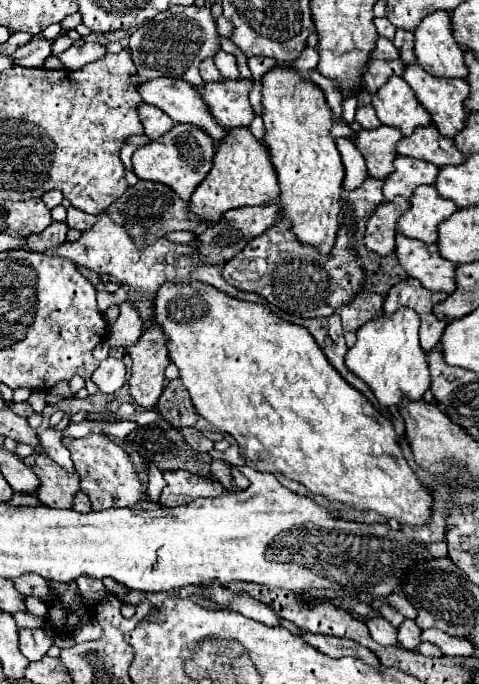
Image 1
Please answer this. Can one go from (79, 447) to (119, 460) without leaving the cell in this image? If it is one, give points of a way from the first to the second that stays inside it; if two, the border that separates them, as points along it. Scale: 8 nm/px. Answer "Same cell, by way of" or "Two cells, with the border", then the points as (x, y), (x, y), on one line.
Same cell, by way of (100, 453)

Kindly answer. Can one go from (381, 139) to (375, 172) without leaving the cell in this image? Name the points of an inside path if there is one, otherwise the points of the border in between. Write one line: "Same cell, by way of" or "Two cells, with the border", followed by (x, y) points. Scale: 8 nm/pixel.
Same cell, by way of (372, 156)

